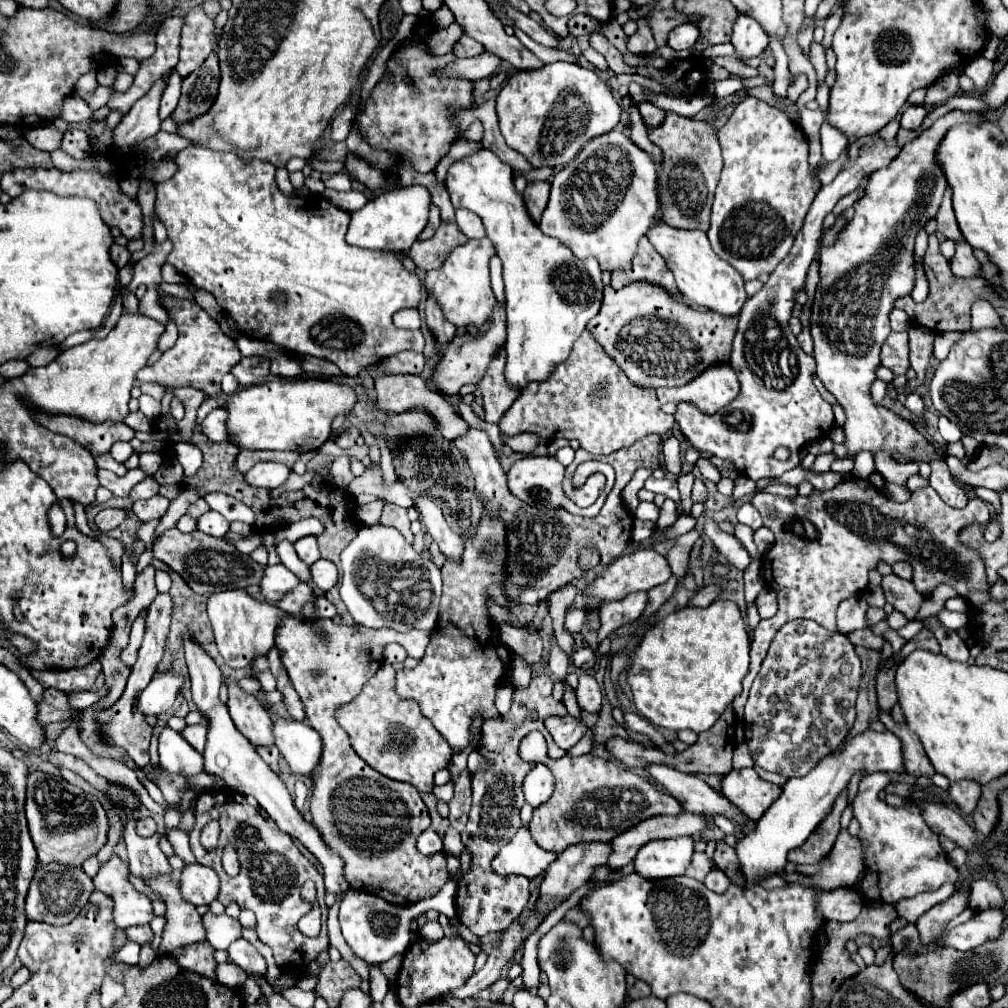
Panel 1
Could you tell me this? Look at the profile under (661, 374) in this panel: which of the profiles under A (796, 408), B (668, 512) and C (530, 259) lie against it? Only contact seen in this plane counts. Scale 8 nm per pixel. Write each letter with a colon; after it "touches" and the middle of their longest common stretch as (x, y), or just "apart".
A: touches (732, 339)
B: apart
C: touches (599, 308)

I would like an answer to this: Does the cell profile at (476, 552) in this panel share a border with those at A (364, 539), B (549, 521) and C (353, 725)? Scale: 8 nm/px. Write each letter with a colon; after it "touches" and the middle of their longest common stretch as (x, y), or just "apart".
A: touches (439, 600)
B: touches (506, 555)
C: touches (420, 710)

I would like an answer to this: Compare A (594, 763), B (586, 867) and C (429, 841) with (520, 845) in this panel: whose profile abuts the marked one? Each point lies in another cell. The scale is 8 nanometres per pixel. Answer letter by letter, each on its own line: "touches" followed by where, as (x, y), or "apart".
A: touches (538, 844)
B: touches (550, 863)
C: apart

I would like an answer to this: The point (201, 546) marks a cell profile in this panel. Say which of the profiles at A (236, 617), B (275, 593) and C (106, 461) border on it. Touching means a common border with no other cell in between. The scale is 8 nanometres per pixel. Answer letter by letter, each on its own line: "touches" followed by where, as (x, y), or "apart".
A: touches (225, 590)
B: touches (262, 576)
C: apart

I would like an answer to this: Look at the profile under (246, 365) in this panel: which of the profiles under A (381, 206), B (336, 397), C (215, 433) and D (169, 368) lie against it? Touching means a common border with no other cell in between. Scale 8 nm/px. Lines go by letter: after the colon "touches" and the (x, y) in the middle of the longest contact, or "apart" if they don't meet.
A: apart
B: touches (255, 384)
C: apart
D: touches (234, 366)

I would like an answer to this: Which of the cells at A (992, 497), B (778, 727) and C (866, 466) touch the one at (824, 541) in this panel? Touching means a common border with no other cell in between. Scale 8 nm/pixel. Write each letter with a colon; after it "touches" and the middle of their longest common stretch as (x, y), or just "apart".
A: touches (985, 502)
B: touches (768, 649)
C: touches (859, 477)

